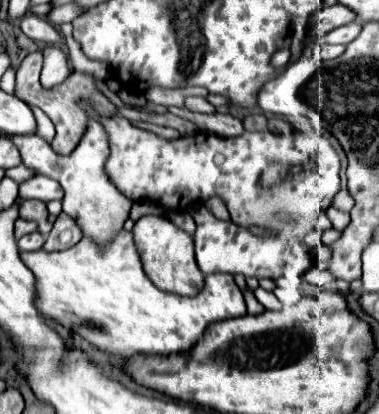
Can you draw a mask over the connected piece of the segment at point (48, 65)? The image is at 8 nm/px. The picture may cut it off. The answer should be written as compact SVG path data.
M47 46L43 50L43 72L41 72L41 84L45 88L53 88L61 84L69 76L69 60L65 52L59 46Z

